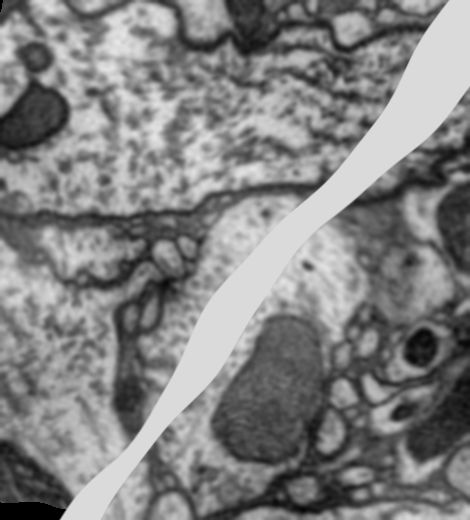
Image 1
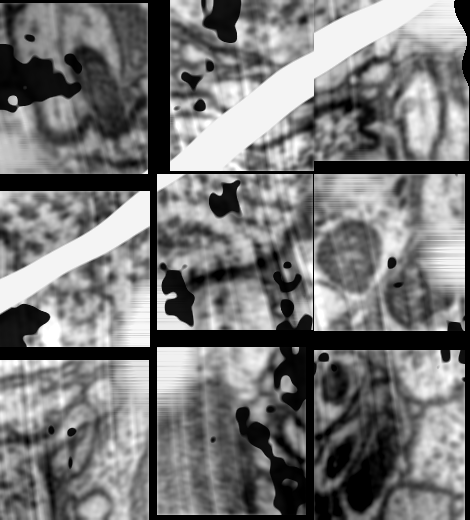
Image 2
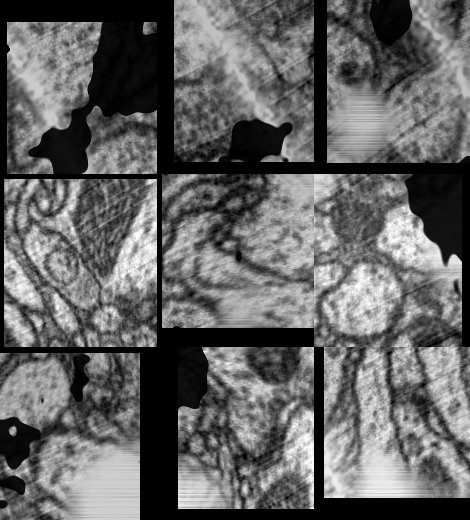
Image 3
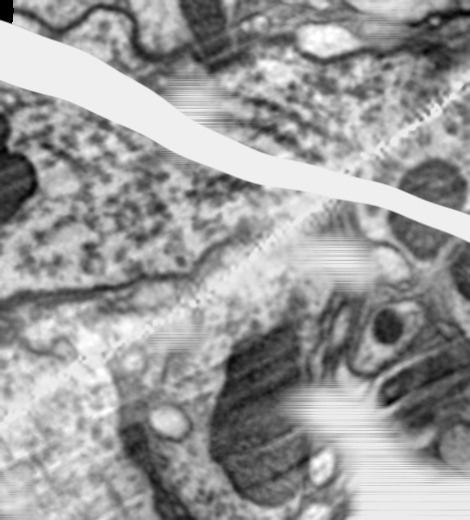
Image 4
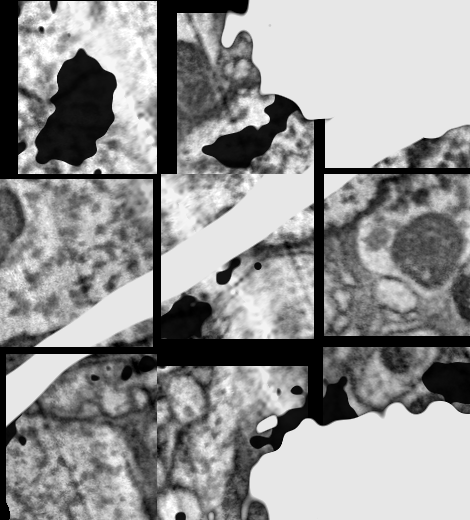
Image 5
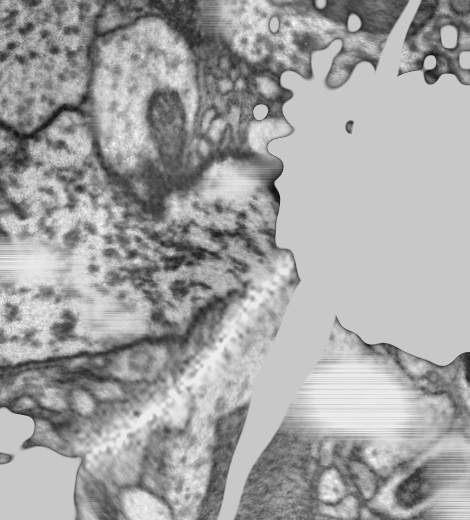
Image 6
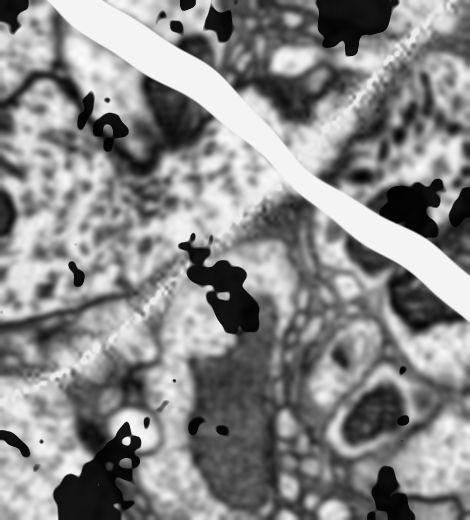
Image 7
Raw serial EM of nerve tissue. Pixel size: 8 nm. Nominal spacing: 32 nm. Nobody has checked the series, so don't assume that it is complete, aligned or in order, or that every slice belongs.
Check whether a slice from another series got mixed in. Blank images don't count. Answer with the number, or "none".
3

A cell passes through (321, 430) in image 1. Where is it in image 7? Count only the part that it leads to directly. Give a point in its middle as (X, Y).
(289, 488)

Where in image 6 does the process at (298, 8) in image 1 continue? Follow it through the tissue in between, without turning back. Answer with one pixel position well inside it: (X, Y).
(217, 130)

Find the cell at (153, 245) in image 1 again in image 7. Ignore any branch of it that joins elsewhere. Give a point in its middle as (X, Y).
(139, 348)

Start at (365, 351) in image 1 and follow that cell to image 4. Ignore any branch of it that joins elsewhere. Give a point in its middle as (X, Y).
(343, 325)

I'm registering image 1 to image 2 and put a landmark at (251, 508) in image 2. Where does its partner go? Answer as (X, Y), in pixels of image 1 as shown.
(312, 439)

